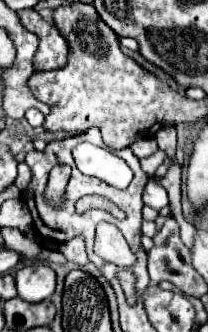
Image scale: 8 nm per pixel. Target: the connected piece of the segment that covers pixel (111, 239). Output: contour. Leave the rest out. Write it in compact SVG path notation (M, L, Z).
M101 222L97 226L95 254L101 256L105 262L111 262L119 268L135 266L135 254L127 246L123 234L117 230L117 226L107 224L107 222Z

